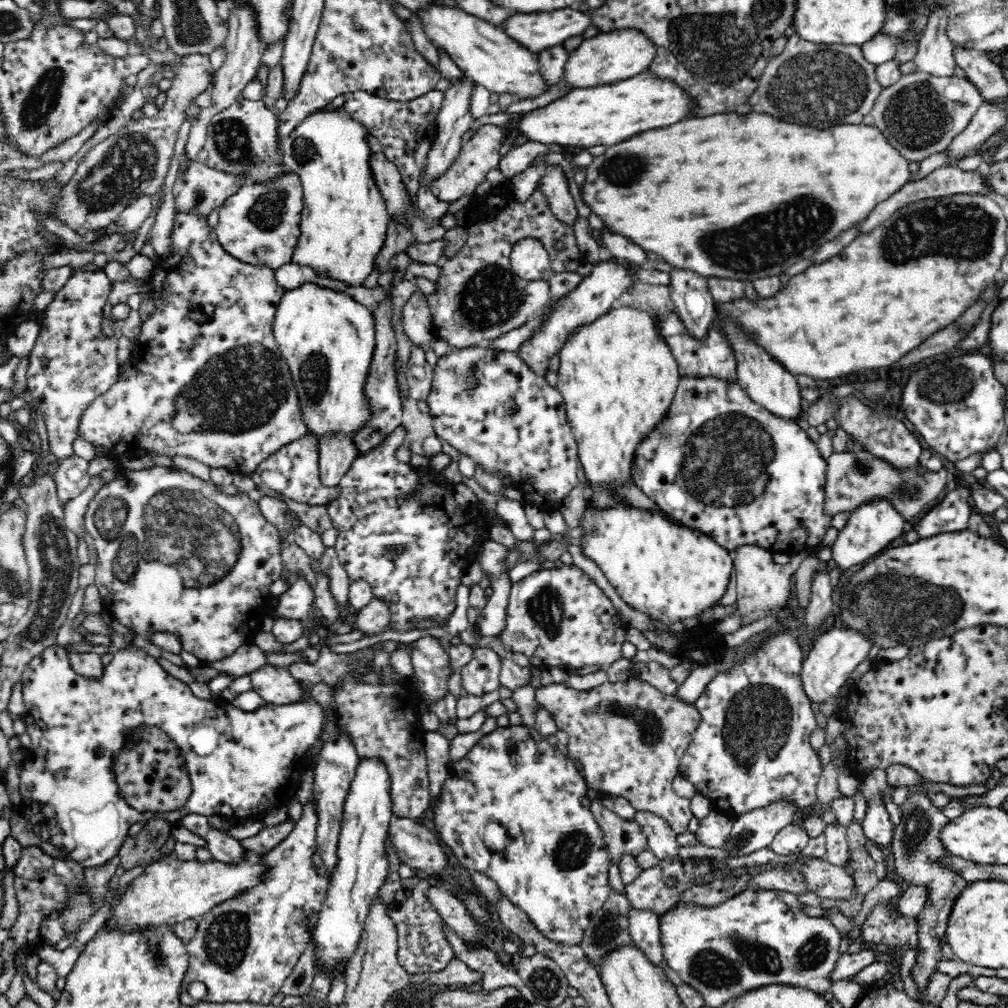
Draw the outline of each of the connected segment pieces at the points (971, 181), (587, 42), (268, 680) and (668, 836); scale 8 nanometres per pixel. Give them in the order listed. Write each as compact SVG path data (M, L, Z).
M957 166L936 168L936 170L930 172L930 174L925 178L913 183L908 182L901 190L892 194L886 202L878 204L878 206L870 212L870 216L860 224L860 233L871 232L876 228L876 226L883 224L884 220L886 220L888 216L892 216L896 210L899 210L912 202L919 202L920 200L927 200L930 198L942 198L942 196L956 196L956 194L968 194L969 196L992 196L992 193L992 189L990 189L990 185L988 185L988 176L985 176L983 168L975 171L972 170L970 172L960 170Z
M624 29L598 32L597 35L584 39L575 49L568 54L564 64L562 78L565 84L574 89L587 89L590 87L609 85L632 78L646 71L652 58L656 54L654 43L636 29Z
M264 665L250 673L252 687L269 704L286 706L298 704L308 698L300 682L290 675L288 668Z
M636 811L633 819L640 825L647 836L649 851L660 861L673 861L678 857L675 846L677 834L672 830L668 821L660 816L646 811Z

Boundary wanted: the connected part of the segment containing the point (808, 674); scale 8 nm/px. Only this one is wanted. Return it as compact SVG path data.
M847 624L822 631L812 648L806 652L802 665L801 678L808 699L819 703L838 694L841 687L850 682L850 675L855 668L867 660L873 646L869 638Z

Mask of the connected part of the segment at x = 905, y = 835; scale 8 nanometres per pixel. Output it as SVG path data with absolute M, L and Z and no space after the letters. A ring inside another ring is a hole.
M914 794L901 805L901 823L895 826L891 851L893 854L893 875L902 886L926 887L928 896L922 906L922 912L916 916L918 926L918 942L916 942L915 963L910 968L910 974L921 998L916 999L922 1003L927 1002L925 992L930 982L930 977L936 972L937 964L942 960L942 938L945 936L951 910L962 894L962 891L970 884L959 872L952 870L945 864L951 852L942 844L941 832L948 824L949 818L932 807L928 796Z

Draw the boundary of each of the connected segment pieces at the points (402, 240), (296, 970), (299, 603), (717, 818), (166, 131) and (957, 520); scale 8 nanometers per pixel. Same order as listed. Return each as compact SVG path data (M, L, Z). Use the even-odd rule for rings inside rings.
M391 220L387 227L385 246L377 254L374 262L378 274L388 272L391 269L389 265L391 258L398 253L406 253L407 249L416 243L410 228Z
M313 934L306 950L302 952L299 960L284 981L281 991L288 996L302 996L309 999L310 984L314 974L315 948Z
M298 577L295 583L284 594L278 596L278 604L274 608L273 617L275 619L304 621L312 610L314 597L315 592L310 589L310 586L306 583L306 579L304 577Z
M716 810L710 812L698 822L694 832L698 843L708 848L720 848L728 840L732 828L733 818Z
M206 55L178 56L178 68L174 70L171 87L165 92L165 101L157 114L136 121L132 119L126 127L90 149L58 194L55 218L84 237L88 232L102 231L116 222L120 213L137 197L162 191L180 124L184 122L194 97L208 88L213 73Z
M958 478L956 487L951 490L944 500L928 510L918 524L910 526L918 530L922 538L930 538L942 532L956 532L969 528L971 486L969 482Z

